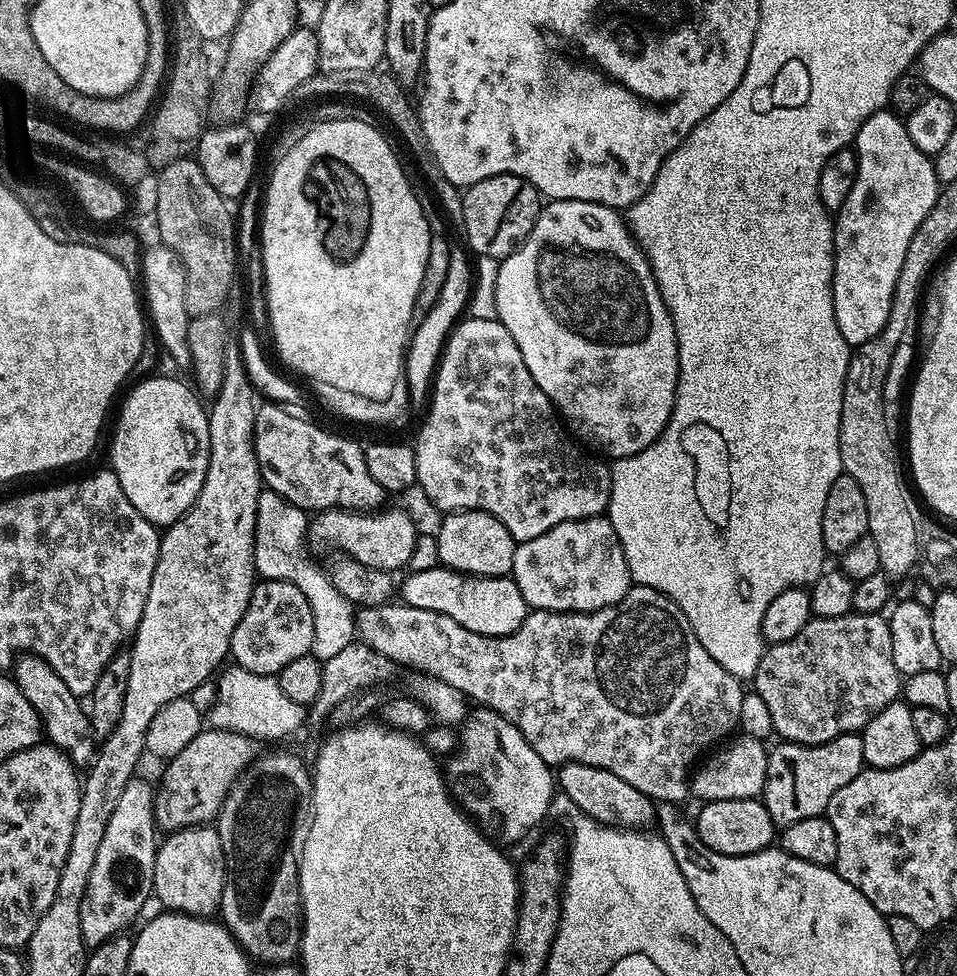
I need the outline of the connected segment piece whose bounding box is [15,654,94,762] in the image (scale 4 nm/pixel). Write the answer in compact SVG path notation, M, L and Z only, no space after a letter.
M24 654L15 661L20 668L20 676L15 679L18 687L24 691L24 697L34 706L42 721L42 732L57 748L68 753L73 761L91 761L94 756L93 737L90 735L90 720L80 709L81 701L62 682L58 674L51 669L48 661L36 655Z

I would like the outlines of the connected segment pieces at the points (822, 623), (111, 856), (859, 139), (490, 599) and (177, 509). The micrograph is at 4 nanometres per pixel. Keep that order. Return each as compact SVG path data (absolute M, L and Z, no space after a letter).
M853 615L839 620L820 620L799 632L790 642L771 645L765 651L764 657L754 677L754 690L766 702L766 710L770 710L772 730L781 741L789 744L802 744L805 746L819 746L837 740L840 736L851 736L863 733L864 728L879 714L887 704L893 703L902 692L902 673L896 668L891 654L891 630L888 629L889 621L883 615Z
M133 778L118 798L110 822L106 822L106 834L98 846L98 858L94 858L94 870L86 886L86 894L80 907L82 938L89 949L95 950L124 928L144 908L148 896L153 895L152 879L158 851L158 829L154 807L154 788L140 778Z
M881 110L874 113L856 132L854 137L856 181L852 183L850 194L846 198L844 205L840 207L840 211L834 220L834 227L836 229L836 254L834 256L834 274L832 275L834 318L838 322L838 330L842 334L842 338L849 346L856 346L856 344L871 345L888 328L888 319L892 317L894 290L898 282L898 274L902 274L902 262L906 262L906 250L910 246L910 238L914 238L918 226L922 226L922 222L930 214L930 210L936 204L936 201L939 200L941 193L938 187L936 188L936 184L938 185L938 177L936 175L936 166L933 157L927 156L924 152L918 150L918 146L914 146L914 142L910 142L907 123L901 117L899 120L894 113L888 111Z
M443 567L411 571L402 584L401 601L416 609L444 613L482 637L511 636L525 620L528 607L510 576L470 576Z
M152 376L142 381L125 398L120 417L116 420L116 433L112 436L110 471L118 478L122 494L126 494L130 506L144 520L157 526L171 526L183 519L196 505L206 478L210 458L208 412L200 405L201 397L189 388L182 381L171 380L168 376Z

